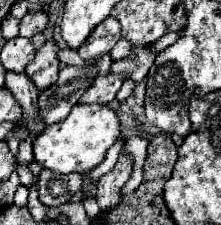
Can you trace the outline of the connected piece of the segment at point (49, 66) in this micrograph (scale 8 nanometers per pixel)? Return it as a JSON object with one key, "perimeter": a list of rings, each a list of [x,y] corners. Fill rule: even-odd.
{"perimeter":[[[46,42],[38,52],[36,58],[26,66],[26,76],[34,82],[34,86],[38,88],[38,92],[44,92],[46,88],[50,88],[52,84],[56,84],[58,80],[58,70],[60,70],[60,62],[56,58],[58,54],[58,46],[54,42]]]}

